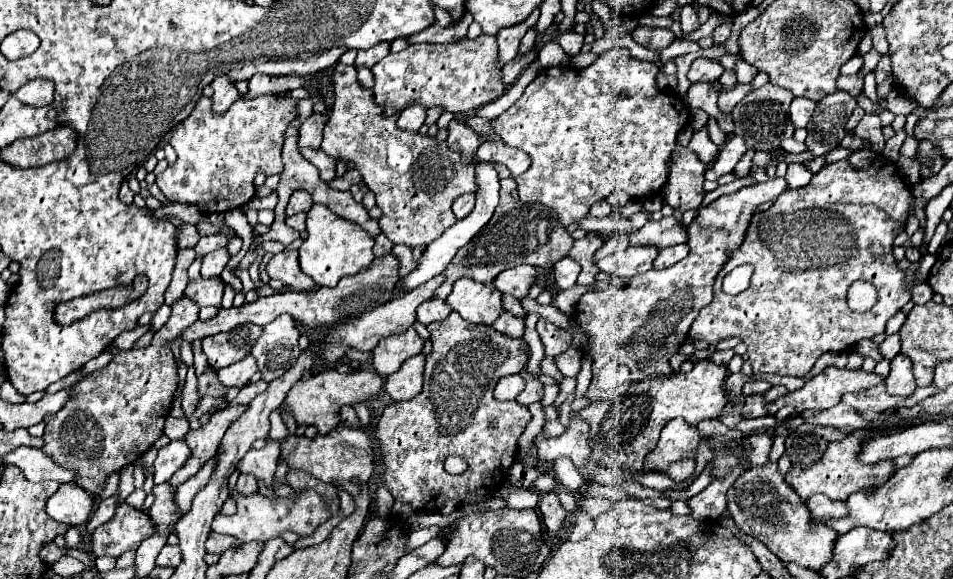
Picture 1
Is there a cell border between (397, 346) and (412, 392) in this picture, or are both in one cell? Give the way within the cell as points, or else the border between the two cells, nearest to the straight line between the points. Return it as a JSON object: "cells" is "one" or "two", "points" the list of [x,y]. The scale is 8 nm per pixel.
{"cells":"two","points":[[384,380],[394,374],[394,372],[398,372],[406,360],[422,353]]}

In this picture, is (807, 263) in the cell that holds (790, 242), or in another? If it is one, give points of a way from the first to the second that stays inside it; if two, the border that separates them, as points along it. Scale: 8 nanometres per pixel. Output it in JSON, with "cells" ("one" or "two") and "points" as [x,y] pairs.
{"cells":"one","points":[[797,252]]}

